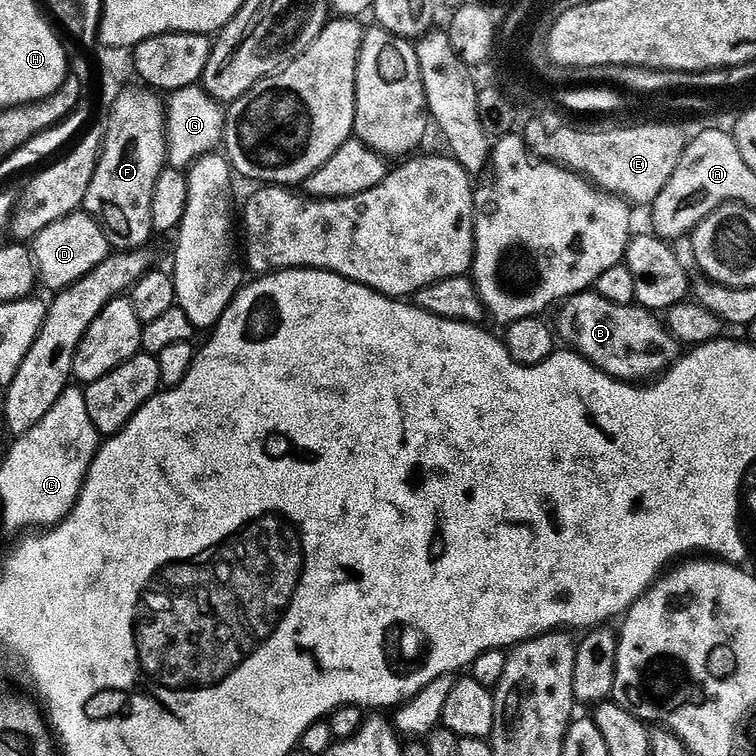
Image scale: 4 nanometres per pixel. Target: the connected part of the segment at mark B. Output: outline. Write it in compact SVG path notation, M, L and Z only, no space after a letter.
M589 290L569 296L558 311L554 328L559 339L616 380L644 382L655 378L664 369L671 368L682 355L682 345L670 335L665 321L657 313L636 304L618 306Z

